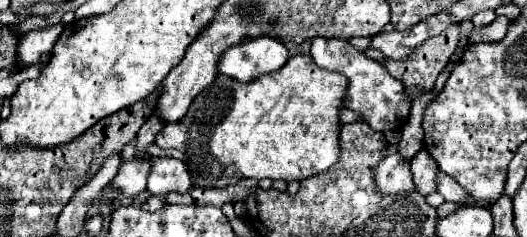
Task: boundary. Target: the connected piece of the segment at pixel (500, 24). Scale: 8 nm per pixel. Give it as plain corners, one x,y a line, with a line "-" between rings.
497,17
493,23
489,23
485,27
475,27
467,39
469,39
469,43
495,43
495,41
501,41
507,33
509,23
511,21
507,17

